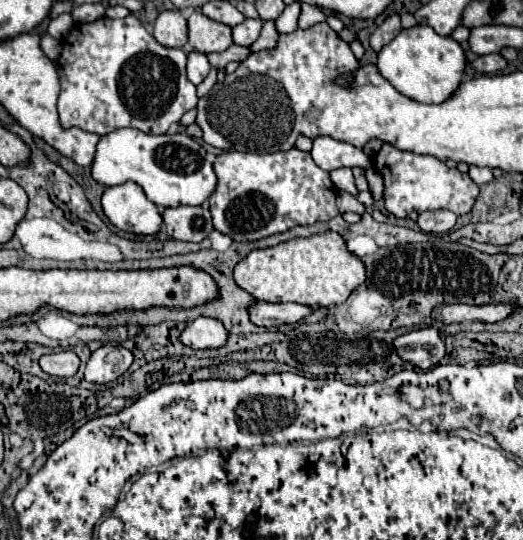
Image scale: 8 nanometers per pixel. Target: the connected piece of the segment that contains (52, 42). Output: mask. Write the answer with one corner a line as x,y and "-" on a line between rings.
43,35
41,37
41,51
51,59
51,61
57,61
59,59
59,53
61,53
61,43
57,39
53,39
51,35

